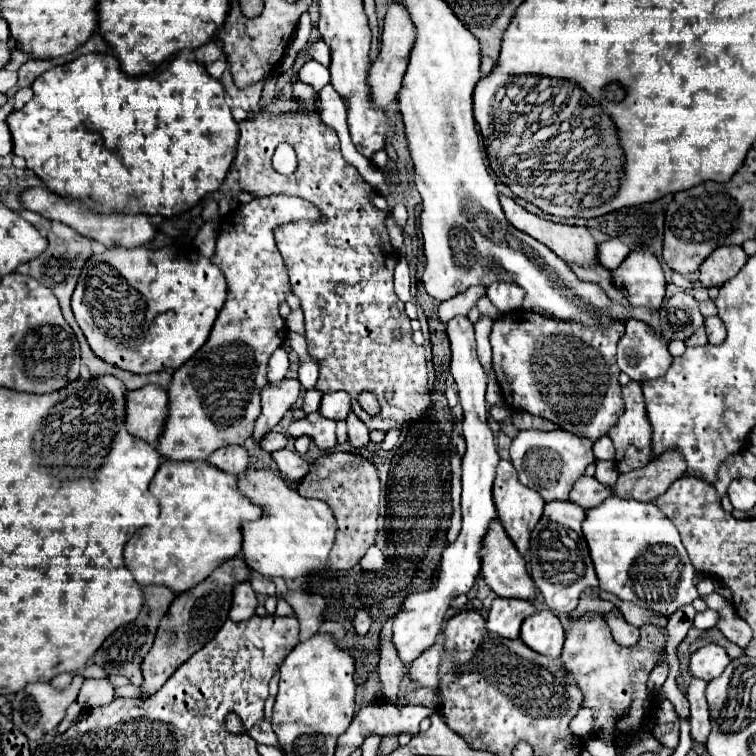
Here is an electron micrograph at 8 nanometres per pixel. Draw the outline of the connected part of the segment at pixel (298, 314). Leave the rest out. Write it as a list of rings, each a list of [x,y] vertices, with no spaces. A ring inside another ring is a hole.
[[[300,308],[298,310],[292,310],[288,314],[288,318],[286,318],[286,324],[288,324],[288,330],[304,334],[304,314],[302,314],[302,310]]]

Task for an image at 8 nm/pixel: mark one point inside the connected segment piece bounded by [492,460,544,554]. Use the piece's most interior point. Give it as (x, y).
(519, 509)

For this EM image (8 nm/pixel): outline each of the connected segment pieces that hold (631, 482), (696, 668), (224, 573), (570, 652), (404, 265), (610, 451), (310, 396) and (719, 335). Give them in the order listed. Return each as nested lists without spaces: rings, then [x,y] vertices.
[[[670,450],[640,470],[620,474],[614,486],[614,494],[620,498],[654,502],[672,486],[672,482],[682,478],[684,472],[686,472],[686,462],[682,454],[678,450]]]
[[[706,644],[690,656],[688,674],[692,678],[700,678],[704,682],[710,682],[710,680],[718,678],[724,672],[728,662],[730,662],[730,658],[728,658],[728,654],[722,646]]]
[[[232,558],[220,564],[204,582],[200,582],[188,592],[178,594],[172,600],[166,616],[158,624],[156,640],[140,666],[144,676],[144,682],[140,684],[142,696],[152,696],[154,692],[158,692],[162,684],[178,670],[180,664],[184,664],[194,652],[198,652],[204,644],[208,644],[216,636],[220,626],[228,620],[228,610],[230,610],[228,606],[232,600],[234,586],[238,582],[246,582],[248,578],[250,578],[250,568],[246,566],[246,562],[242,558]]]
[[[588,612],[578,620],[570,620],[562,660],[580,684],[580,690],[584,692],[584,706],[596,712],[594,732],[598,734],[598,738],[616,742],[622,732],[638,730],[644,724],[646,714],[650,714],[650,696],[646,680],[666,640],[666,632],[660,632],[656,626],[648,624],[640,628],[638,644],[624,648],[612,638],[610,628],[600,614]]]
[[[400,258],[396,264],[394,288],[396,288],[396,294],[402,302],[408,302],[412,298],[410,296],[410,270],[408,270],[408,262],[404,258]]]
[[[608,436],[594,442],[594,456],[596,460],[614,460],[614,444]]]
[[[310,388],[310,390],[306,390],[306,394],[304,394],[304,406],[302,406],[302,410],[304,410],[306,414],[310,414],[310,412],[316,412],[316,410],[318,410],[318,406],[320,406],[320,400],[322,400],[322,392],[318,392],[316,388]]]
[[[710,316],[706,322],[706,332],[708,332],[708,342],[710,344],[722,344],[726,338],[726,328],[718,316]]]

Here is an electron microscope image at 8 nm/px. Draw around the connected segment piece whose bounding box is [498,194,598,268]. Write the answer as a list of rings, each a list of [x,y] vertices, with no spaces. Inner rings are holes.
[[[500,194],[498,198],[500,198],[500,206],[502,206],[506,218],[510,220],[510,224],[512,224],[514,228],[518,228],[520,232],[524,232],[524,234],[536,238],[538,242],[546,244],[546,246],[548,246],[556,256],[560,256],[564,262],[570,262],[570,264],[590,264],[590,266],[598,268],[596,256],[594,256],[598,244],[596,244],[596,240],[590,236],[588,228],[584,228],[584,226],[566,226],[566,224],[548,222],[548,220],[536,216],[536,214],[526,212],[522,206],[518,206],[512,198],[506,198],[504,194]]]

